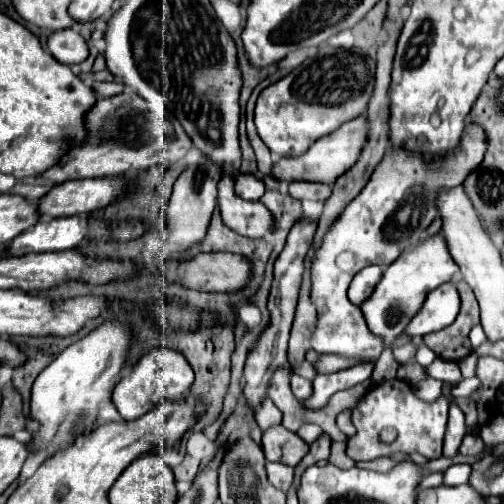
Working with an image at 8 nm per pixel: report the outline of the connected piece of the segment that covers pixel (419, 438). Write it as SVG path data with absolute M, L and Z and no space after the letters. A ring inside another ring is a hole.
M388 380L370 390L362 402L352 410L352 422L356 426L356 436L348 440L346 454L352 460L374 460L380 456L390 456L394 452L420 452L426 458L440 458L442 456L442 442L446 432L448 420L449 400L441 395L436 401L427 403L408 386L404 380ZM384 428L396 428L398 438L392 444L380 442L380 432Z

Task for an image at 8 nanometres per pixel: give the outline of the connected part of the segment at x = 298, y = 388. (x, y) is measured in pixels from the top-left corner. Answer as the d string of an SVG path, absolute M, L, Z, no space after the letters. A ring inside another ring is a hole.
M294 374L292 380L290 380L290 384L292 384L294 396L296 396L300 402L306 402L306 400L312 396L312 382L310 382L310 380Z

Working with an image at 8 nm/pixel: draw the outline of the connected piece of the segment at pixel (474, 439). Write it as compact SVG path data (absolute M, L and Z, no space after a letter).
M468 432L464 436L462 444L460 444L460 450L462 450L462 454L478 454L482 450L482 446L484 446L482 438L476 436L476 434L472 434L472 432Z

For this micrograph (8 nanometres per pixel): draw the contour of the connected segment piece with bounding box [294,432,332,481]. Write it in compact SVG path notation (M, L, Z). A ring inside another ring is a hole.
M324 432L322 436L310 445L310 451L295 468L294 481L300 480L302 474L310 465L321 460L327 460L331 451L332 440ZM331 442L331 443L330 443Z

